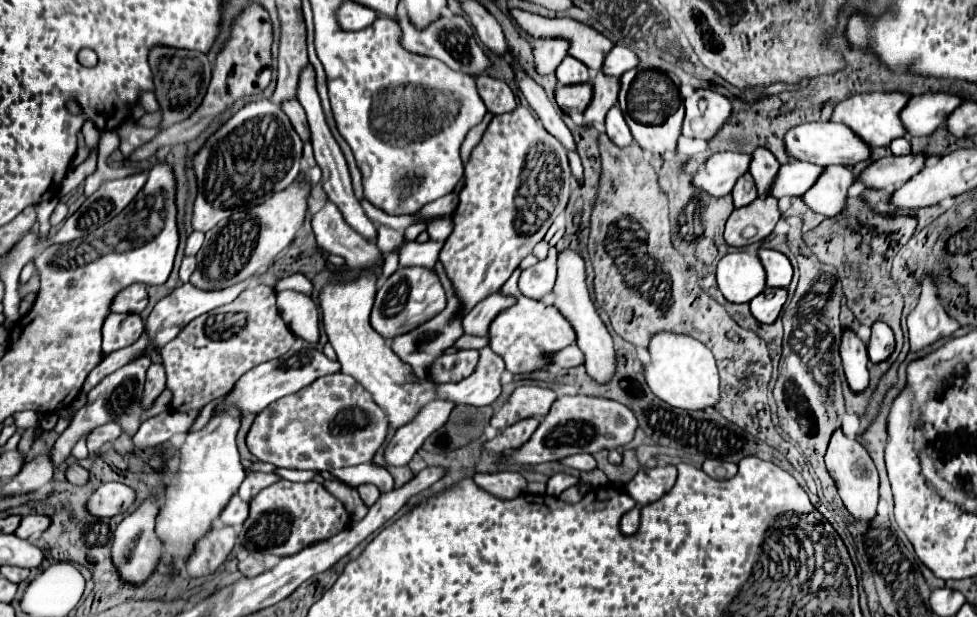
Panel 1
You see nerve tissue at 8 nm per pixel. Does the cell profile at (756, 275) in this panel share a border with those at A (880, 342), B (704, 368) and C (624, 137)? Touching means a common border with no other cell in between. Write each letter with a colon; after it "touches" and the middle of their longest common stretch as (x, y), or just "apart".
A: apart
B: apart
C: apart

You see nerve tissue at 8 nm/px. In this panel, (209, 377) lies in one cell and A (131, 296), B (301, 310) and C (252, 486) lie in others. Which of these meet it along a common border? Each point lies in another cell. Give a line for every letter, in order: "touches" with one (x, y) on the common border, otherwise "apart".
A: apart
B: touches (282, 316)
C: apart

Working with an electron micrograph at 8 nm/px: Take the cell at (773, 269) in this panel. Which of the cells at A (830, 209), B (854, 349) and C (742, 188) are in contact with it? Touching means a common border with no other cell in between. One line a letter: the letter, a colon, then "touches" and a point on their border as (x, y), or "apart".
A: apart
B: apart
C: apart

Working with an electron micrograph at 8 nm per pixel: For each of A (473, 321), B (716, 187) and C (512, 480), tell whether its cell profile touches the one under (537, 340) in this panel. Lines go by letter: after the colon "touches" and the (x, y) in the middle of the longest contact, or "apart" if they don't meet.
A: touches (504, 310)
B: apart
C: apart

